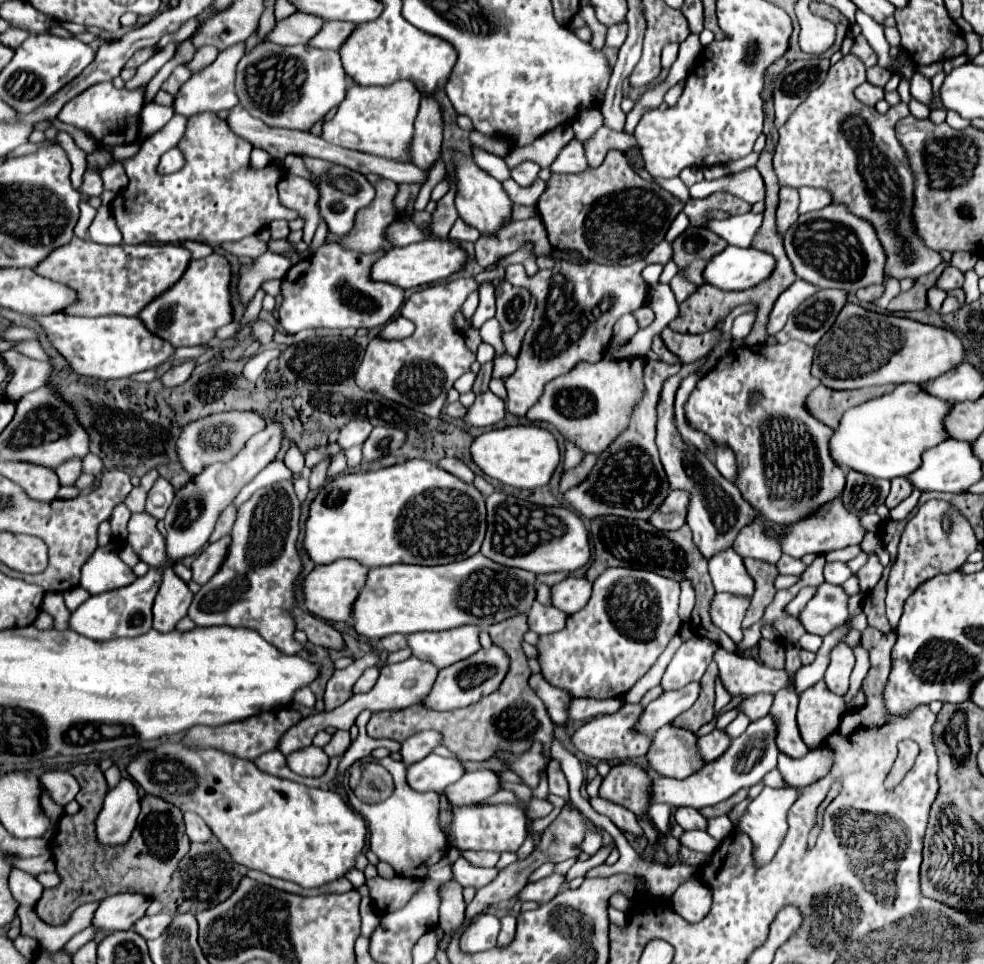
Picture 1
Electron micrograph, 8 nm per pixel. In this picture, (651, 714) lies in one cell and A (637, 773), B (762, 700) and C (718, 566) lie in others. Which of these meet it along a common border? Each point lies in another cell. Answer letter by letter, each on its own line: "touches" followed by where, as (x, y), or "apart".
A: apart
B: apart
C: apart

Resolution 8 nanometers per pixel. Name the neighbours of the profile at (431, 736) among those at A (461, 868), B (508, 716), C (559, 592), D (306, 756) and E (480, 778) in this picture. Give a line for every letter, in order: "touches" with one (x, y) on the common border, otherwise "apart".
A: apart
B: touches (425, 730)
C: apart
D: apart
E: apart

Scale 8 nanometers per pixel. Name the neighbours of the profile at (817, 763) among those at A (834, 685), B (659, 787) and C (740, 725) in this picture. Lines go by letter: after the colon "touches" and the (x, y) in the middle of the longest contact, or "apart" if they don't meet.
A: apart
B: touches (777, 760)
C: apart

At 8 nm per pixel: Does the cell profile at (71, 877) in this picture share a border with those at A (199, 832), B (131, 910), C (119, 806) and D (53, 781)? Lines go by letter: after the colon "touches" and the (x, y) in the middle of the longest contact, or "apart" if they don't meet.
A: touches (185, 828)
B: touches (128, 891)
C: touches (132, 829)
D: touches (75, 779)

